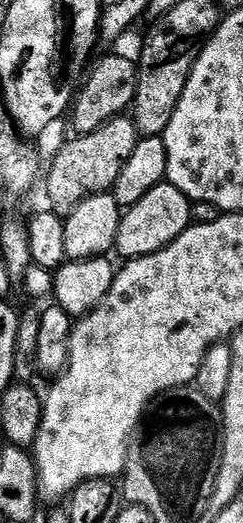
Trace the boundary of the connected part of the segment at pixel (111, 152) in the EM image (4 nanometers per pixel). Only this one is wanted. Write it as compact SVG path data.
M123 115L104 123L104 127L96 131L75 136L73 139L75 141L68 142L55 155L51 165L49 162L48 172L44 177L46 197L50 200L49 212L63 219L76 211L76 207L80 207L84 199L113 190L116 179L120 179L120 171L124 171L125 165L132 159L132 151L135 151L138 145L140 134L133 120Z

